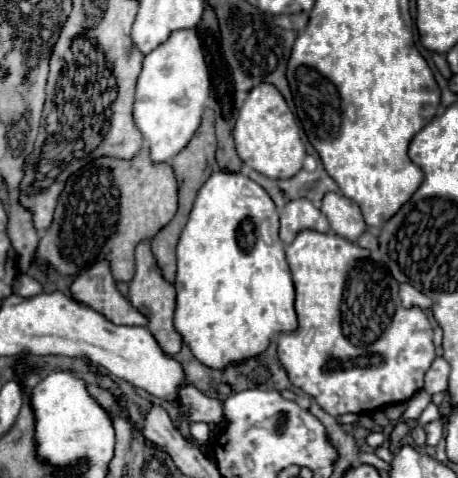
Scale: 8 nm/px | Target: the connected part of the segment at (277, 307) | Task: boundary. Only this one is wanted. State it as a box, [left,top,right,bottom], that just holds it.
[175,170,297,368]

